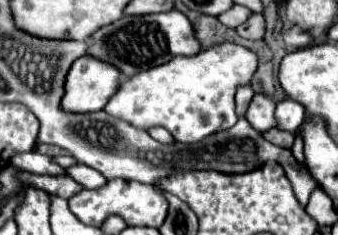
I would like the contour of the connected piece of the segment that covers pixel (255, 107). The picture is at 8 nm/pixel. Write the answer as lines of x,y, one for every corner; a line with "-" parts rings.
254,95
248,109
246,109
246,121
256,129
256,131
268,131
274,127
274,101
266,95

